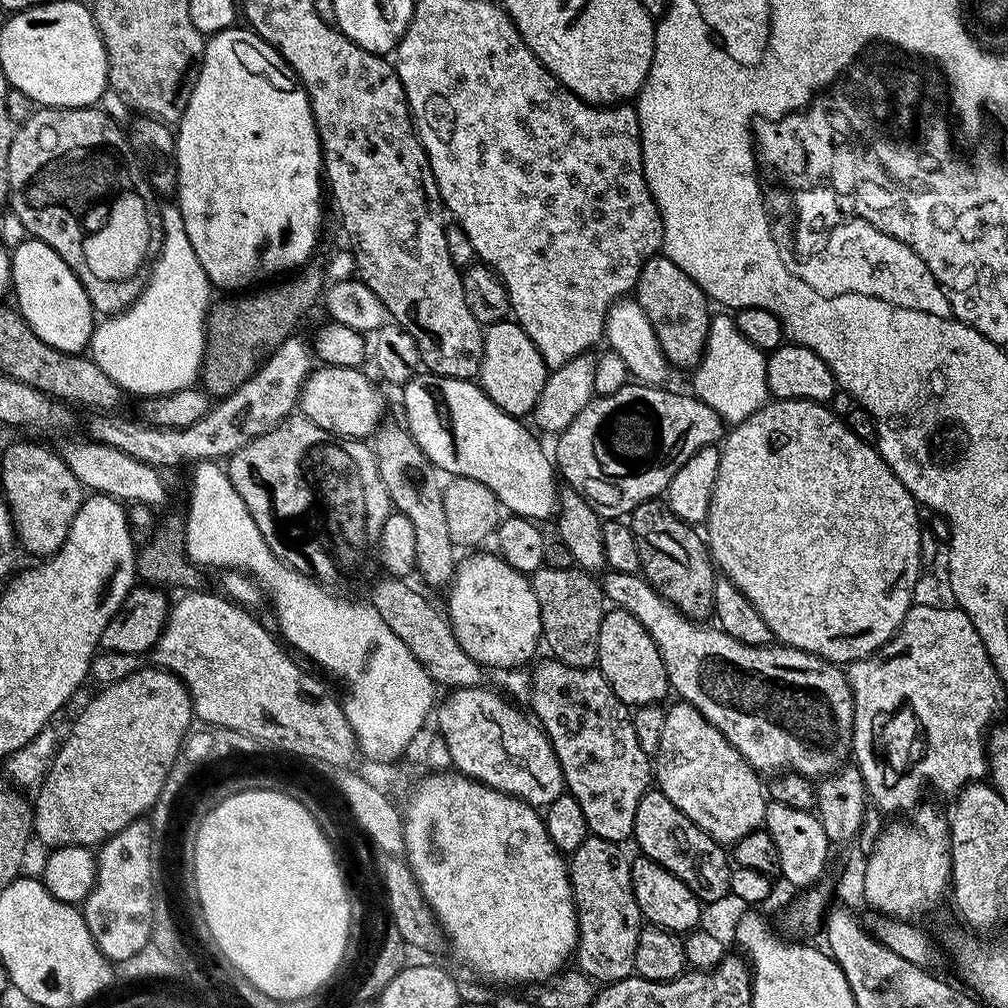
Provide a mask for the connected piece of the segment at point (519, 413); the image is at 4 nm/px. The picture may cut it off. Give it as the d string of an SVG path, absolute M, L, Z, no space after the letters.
M515 319L499 320L497 324L487 325L478 383L507 416L524 418L531 413L532 407L538 402L538 394L542 394L542 386L546 386L549 371L542 354Z

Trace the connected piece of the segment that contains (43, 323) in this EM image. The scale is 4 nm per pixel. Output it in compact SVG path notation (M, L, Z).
M25 238L17 248L11 249L10 253L12 260L11 291L14 294L16 292L14 304L24 321L34 330L34 334L38 334L38 338L42 338L42 342L46 342L46 346L54 346L54 350L63 352L83 353L92 342L94 309L80 279L72 273L70 266L66 266L66 262L62 262L59 254L50 250L50 246L46 246L46 242L41 240Z

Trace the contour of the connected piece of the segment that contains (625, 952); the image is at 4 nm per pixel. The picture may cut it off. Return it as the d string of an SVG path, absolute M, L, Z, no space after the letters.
M590 834L567 861L576 903L574 964L589 979L604 986L633 975L634 950L638 950L642 927L632 885L632 860L624 857L622 849L620 844Z

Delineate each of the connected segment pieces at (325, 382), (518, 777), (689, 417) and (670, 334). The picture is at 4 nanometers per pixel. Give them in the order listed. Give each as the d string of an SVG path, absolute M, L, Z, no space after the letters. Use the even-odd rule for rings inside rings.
M333 364L316 366L309 372L300 391L298 408L307 420L314 422L314 426L322 426L322 430L326 430L335 436L346 436L349 440L364 440L371 437L385 419L384 400L380 397L379 390L372 385L371 378L364 373L364 370L334 366Z
M484 686L458 688L439 705L438 732L450 748L453 767L468 779L518 797L532 807L547 808L566 792L551 742L527 715L515 712L503 695L487 690L492 691Z
M629 382L614 394L596 396L570 422L565 432L559 433L554 452L554 464L563 483L584 495L584 499L597 509L620 518L630 514L647 500L657 499L667 493L670 478L686 466L686 462L698 450L719 445L726 435L724 420L706 406L695 394L683 396L680 392L667 392L667 387L654 384Z
M663 254L651 256L644 263L640 277L634 289L634 298L646 310L646 318L650 318L650 326L654 326L654 334L658 334L658 342L662 346L664 356L673 369L695 369L704 357L704 347L708 337L708 327L712 325L712 316L708 307L710 301L686 274L686 270L678 270L674 262Z

